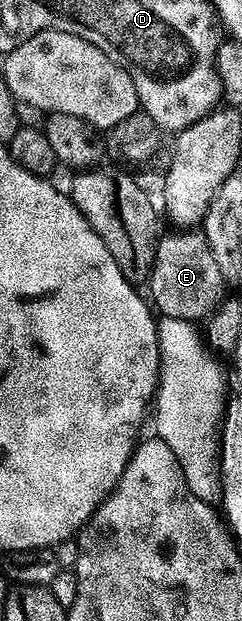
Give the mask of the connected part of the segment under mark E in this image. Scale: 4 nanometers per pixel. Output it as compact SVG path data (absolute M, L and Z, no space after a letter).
M175 230L160 235L155 245L155 261L151 267L150 303L160 317L181 318L192 322L202 321L213 312L220 301L219 295L225 281L217 262L213 262L213 254L209 250L209 242L201 230Z

